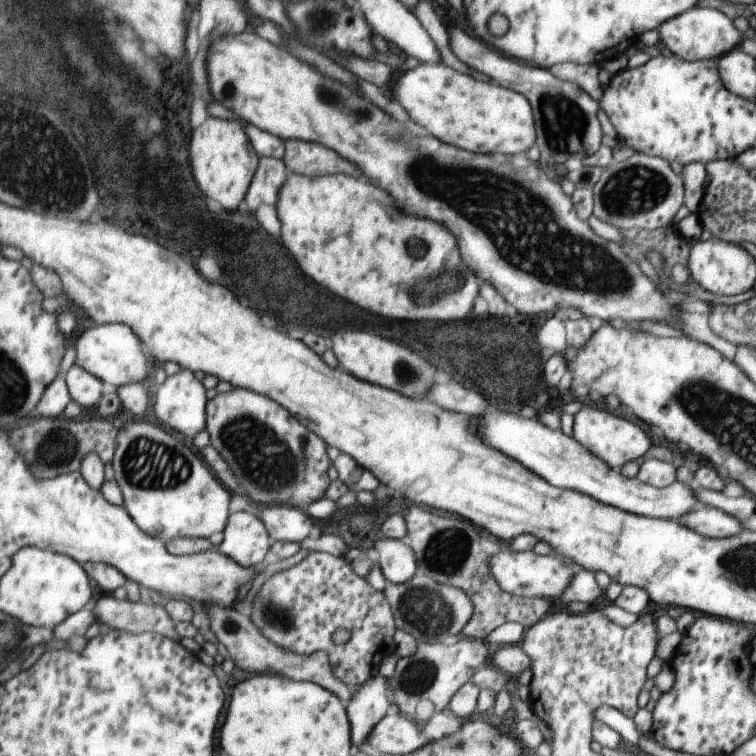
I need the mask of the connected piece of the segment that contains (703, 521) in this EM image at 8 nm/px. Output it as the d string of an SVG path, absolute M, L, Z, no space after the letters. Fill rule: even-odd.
M697 506L692 514L680 520L685 527L690 527L702 536L713 539L730 538L744 532L746 526L738 518L712 506Z

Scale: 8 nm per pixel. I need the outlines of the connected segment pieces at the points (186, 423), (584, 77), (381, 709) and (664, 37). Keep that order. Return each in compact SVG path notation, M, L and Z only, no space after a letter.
M180 370L177 374L168 376L155 393L156 403L152 406L151 415L164 426L169 426L188 438L194 438L198 432L205 430L208 424L209 400L206 400L202 382L196 380L190 370Z
M562 64L562 66L552 66L550 68L556 78L564 82L572 82L578 88L582 88L588 96L594 100L600 100L604 94L605 87L598 80L598 68L592 64L580 66L580 64Z
M380 673L369 678L369 681L364 682L357 690L349 704L356 751L368 742L370 732L384 718L386 709L391 704L386 678L380 676Z
M714 8L687 10L665 22L664 26L658 26L658 34L660 34L660 43L686 62L720 59L725 54L732 53L730 48L740 40L740 32L734 28L732 20Z

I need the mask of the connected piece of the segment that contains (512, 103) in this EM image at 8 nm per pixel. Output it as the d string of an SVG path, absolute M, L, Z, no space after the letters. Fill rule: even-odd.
M442 62L424 63L402 72L394 82L392 92L416 124L438 140L456 144L458 148L482 154L518 154L528 150L537 138L530 104L522 94L492 82L476 80Z

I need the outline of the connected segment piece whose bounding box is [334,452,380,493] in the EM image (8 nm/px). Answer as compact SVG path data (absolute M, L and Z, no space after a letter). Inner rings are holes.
M338 453L337 456L334 457L334 466L338 471L340 480L342 480L352 492L357 493L361 490L374 492L380 484L380 480L374 478L372 472L368 472L366 468L362 468L349 454Z

